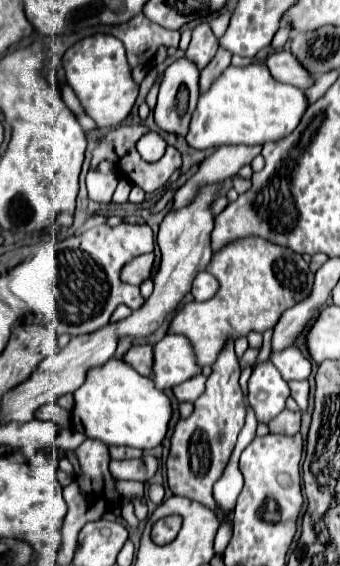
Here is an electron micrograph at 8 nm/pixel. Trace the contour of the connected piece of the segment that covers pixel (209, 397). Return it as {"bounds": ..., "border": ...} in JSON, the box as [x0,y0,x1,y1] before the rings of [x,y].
{"bounds":[167,340,247,522],"border":[[[227,340],[211,370],[213,372],[205,382],[205,392],[193,402],[193,414],[175,426],[171,436],[171,450],[167,456],[167,484],[175,496],[185,496],[211,508],[219,522],[223,522],[225,514],[213,500],[213,484],[221,478],[227,466],[247,414],[245,396],[239,386],[239,358],[235,356],[233,340]]]}

